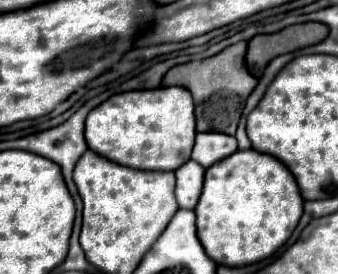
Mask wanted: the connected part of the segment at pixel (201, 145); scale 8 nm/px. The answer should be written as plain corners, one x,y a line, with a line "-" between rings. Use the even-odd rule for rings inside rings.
197,133
197,139
191,153
191,159
195,159
205,169
217,163
219,159
225,159
237,151
237,141
231,135
223,133

